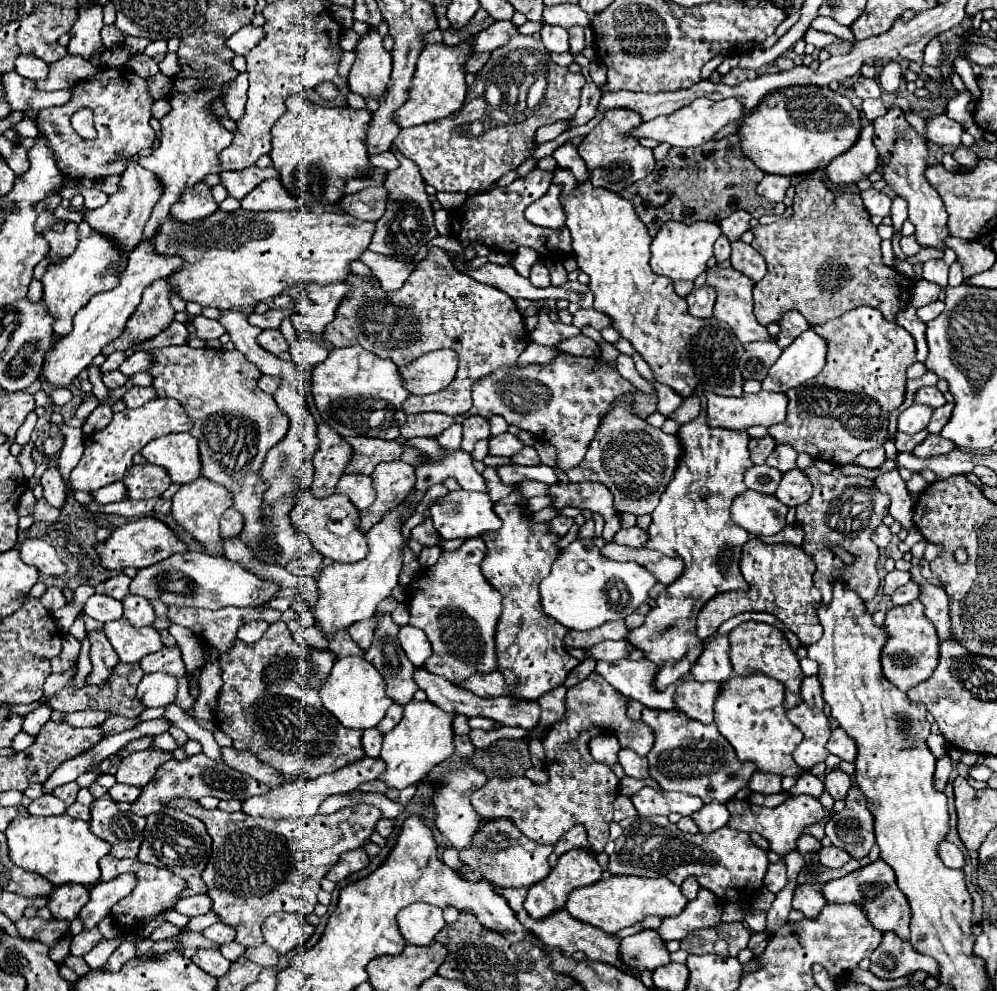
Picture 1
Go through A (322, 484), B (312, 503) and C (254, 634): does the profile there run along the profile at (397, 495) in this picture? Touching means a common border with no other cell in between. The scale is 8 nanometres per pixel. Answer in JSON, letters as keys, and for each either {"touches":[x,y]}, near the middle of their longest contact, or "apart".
{"A":"apart","B":{"touches":[360,523]},"C":"apart"}

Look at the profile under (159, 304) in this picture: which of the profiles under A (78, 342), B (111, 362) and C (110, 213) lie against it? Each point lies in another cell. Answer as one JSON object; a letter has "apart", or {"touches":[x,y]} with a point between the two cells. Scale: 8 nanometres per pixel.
{"A":{"touches":[133,312]},"B":{"touches":[116,350]},"C":"apart"}

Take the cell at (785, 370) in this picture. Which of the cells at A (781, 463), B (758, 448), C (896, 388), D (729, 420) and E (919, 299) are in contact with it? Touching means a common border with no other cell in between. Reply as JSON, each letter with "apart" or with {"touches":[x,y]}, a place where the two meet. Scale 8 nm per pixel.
{"A":"apart","B":"apart","C":{"touches":[825,359]},"D":{"touches":[773,391]},"E":"apart"}

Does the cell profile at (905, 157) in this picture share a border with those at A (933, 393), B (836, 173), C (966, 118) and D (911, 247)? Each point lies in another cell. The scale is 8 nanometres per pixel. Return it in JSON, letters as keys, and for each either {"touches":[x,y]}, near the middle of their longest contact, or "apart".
{"A":"apart","B":{"touches":[873,142]},"C":"apart","D":{"touches":[916,240]}}

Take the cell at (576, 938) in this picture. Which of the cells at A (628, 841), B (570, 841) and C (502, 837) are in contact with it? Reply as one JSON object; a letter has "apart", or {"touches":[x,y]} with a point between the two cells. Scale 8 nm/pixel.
{"A":"apart","B":"apart","C":{"touches":[507,886]}}

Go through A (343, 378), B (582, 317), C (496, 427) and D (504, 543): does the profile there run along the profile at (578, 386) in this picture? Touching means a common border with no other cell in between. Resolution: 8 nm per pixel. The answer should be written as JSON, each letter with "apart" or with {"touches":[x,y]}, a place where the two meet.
{"A":{"touches":[402,425]},"B":"apart","C":{"touches":[501,417]},"D":"apart"}

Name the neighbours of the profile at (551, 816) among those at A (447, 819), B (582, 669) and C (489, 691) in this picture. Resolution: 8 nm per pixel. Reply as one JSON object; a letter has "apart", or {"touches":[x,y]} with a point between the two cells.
{"A":{"touches":[473,806]},"B":{"touches":[581,680]},"C":"apart"}

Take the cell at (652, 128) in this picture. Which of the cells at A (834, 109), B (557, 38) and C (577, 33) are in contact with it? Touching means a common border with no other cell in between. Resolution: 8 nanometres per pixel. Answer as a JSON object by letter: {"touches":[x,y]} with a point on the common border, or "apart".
{"A":{"touches":[744,117]},"B":"apart","C":"apart"}

